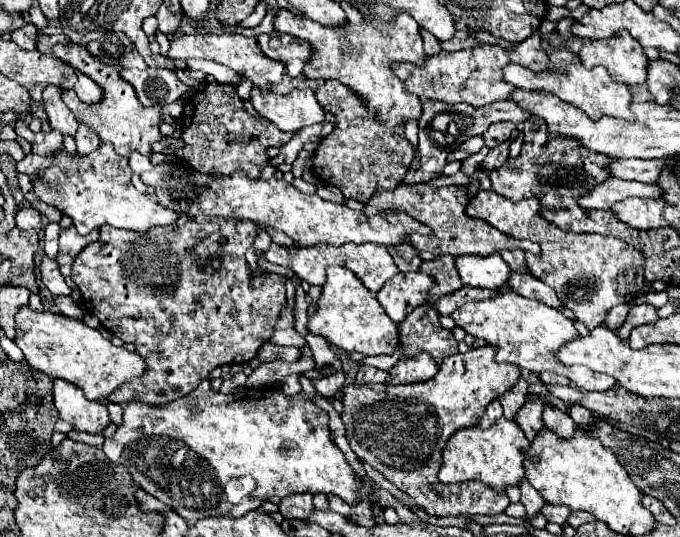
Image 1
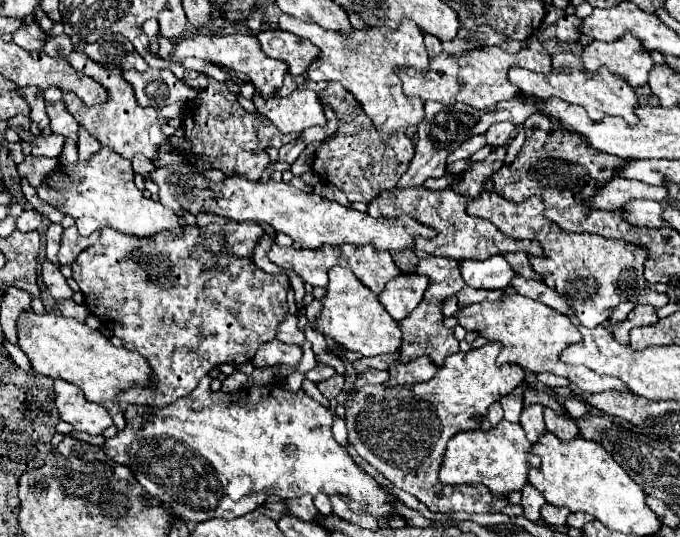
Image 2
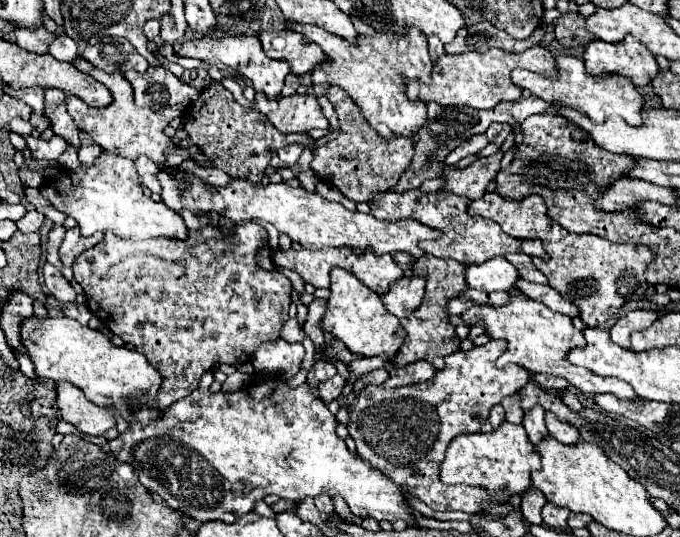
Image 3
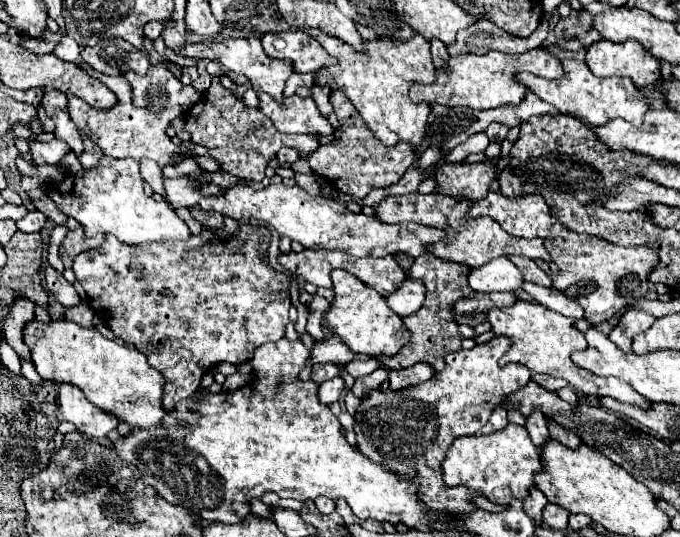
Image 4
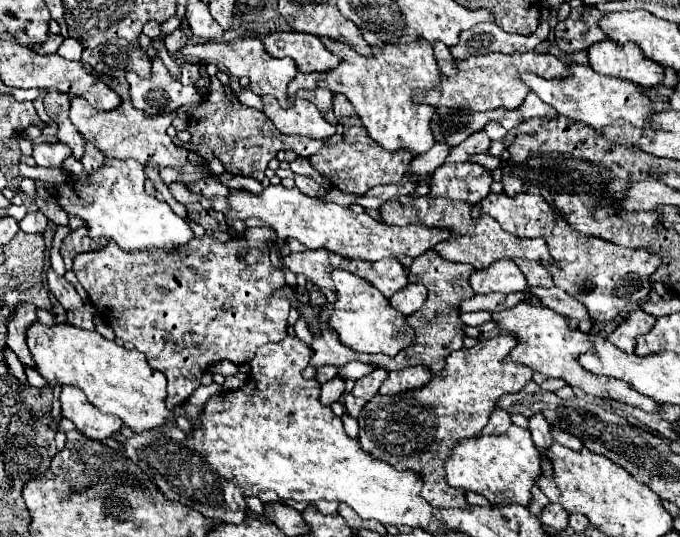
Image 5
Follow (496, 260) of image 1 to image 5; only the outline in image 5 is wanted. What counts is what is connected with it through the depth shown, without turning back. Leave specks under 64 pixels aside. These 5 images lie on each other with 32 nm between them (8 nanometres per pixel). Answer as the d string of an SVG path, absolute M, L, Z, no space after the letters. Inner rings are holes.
M498 260L490 268L472 274L470 286L476 294L514 294L524 292L528 288L528 282L516 262Z

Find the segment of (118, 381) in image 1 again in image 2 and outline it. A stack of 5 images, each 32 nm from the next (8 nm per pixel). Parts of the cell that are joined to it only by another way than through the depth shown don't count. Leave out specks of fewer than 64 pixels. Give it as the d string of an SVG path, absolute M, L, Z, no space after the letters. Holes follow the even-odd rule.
M24 312L18 318L18 346L26 352L36 374L76 384L90 402L118 402L118 394L142 386L152 388L152 368L138 352L116 348L100 330L90 330L74 318Z

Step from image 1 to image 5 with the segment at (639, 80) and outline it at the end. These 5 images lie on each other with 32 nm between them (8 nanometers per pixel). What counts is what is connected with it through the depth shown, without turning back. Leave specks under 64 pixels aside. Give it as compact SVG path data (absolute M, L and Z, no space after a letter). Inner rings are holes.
M614 40L596 42L588 48L590 68L602 76L624 78L642 86L664 82L664 66L648 60L636 44L616 44Z

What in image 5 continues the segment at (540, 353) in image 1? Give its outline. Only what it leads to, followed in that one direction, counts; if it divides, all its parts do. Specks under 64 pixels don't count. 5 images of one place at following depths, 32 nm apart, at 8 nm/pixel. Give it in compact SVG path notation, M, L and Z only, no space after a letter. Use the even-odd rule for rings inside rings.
M522 302L514 308L508 308L504 312L494 312L494 322L498 322L498 326L504 332L516 334L518 344L516 348L508 354L508 362L518 362L518 364L526 364L530 366L534 372L540 372L544 376L550 378L562 378L566 380L566 384L570 384L572 388L580 388L582 392L600 398L600 400L614 400L614 402L622 402L628 406L636 406L644 412L650 414L660 414L660 404L656 404L656 400L648 400L648 396L638 394L636 390L632 390L628 384L616 380L616 378L606 378L606 376L596 376L592 372L588 372L586 368L580 366L578 356L582 356L584 352L592 350L592 342L588 340L588 334L580 332L580 330L572 330L570 322L556 314L550 308L536 308L528 302Z

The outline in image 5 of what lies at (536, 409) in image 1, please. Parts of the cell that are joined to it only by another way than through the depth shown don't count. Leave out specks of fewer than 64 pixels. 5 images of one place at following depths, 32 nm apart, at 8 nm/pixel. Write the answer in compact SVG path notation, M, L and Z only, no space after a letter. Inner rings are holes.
M534 414L530 418L530 428L528 430L530 430L532 440L534 440L534 444L538 448L546 448L548 450L552 446L554 438L552 438L552 432L550 432L550 424L544 420L542 414Z

